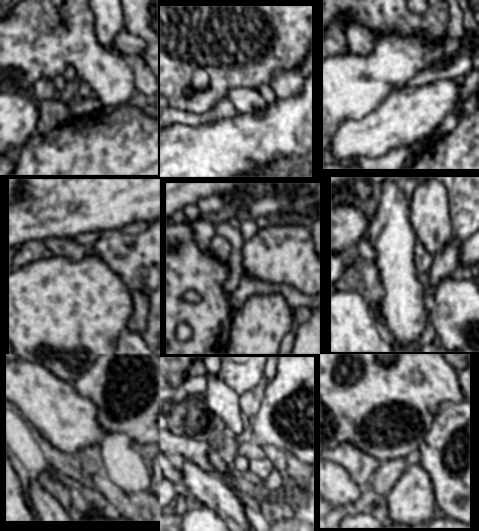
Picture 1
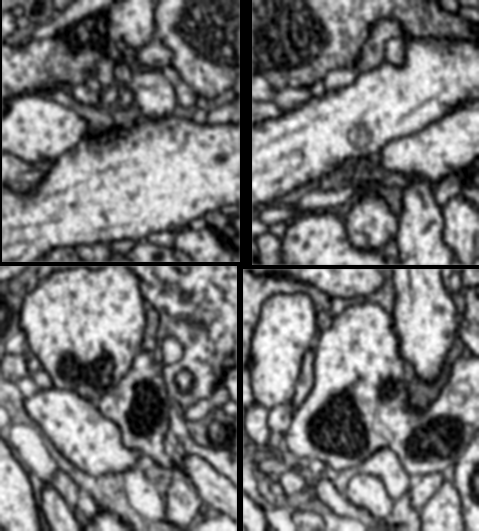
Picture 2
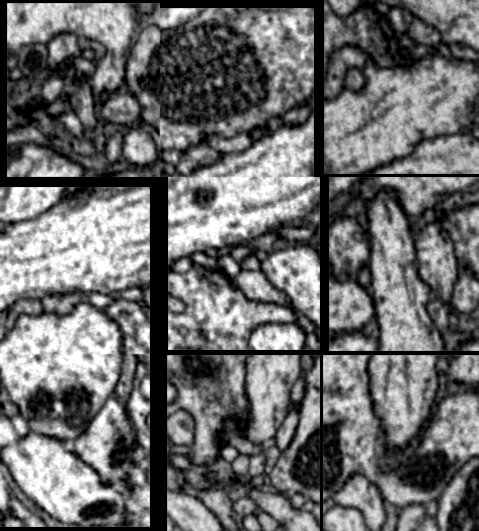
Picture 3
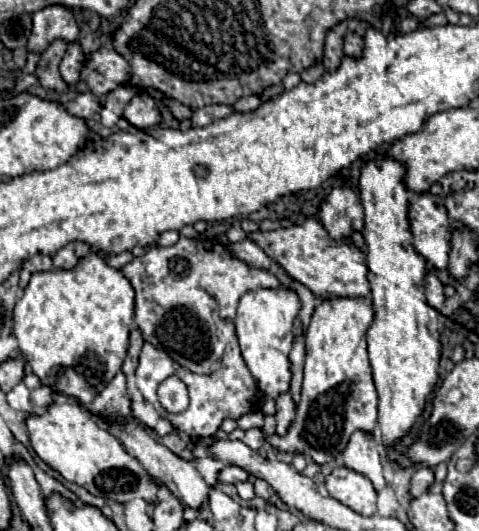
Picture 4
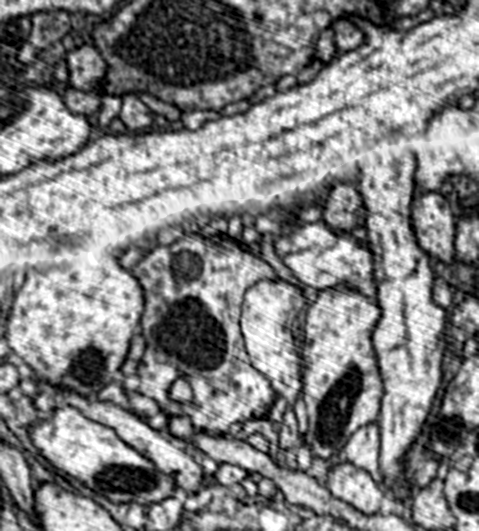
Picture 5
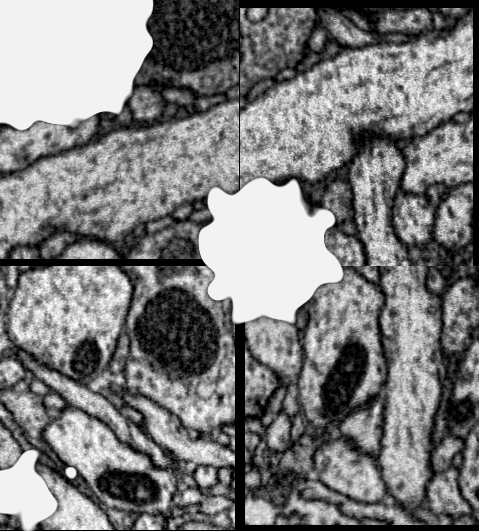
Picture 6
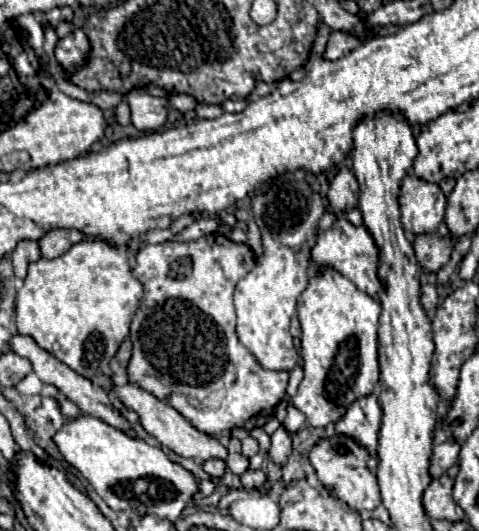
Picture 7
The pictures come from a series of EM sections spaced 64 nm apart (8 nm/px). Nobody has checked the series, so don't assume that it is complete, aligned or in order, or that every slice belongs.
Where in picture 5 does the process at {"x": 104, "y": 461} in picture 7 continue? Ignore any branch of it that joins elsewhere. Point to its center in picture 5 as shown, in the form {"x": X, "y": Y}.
{"x": 91, "y": 451}

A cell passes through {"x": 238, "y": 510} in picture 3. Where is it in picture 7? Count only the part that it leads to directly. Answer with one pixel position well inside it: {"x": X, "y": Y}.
{"x": 215, "y": 467}

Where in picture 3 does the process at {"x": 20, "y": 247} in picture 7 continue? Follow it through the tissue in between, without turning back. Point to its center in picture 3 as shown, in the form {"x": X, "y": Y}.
{"x": 23, "y": 306}

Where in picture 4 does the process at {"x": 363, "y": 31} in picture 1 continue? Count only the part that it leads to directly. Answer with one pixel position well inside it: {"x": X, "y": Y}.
{"x": 354, "y": 45}

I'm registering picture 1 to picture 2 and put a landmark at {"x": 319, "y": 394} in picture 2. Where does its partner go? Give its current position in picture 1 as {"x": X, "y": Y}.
{"x": 284, "y": 381}

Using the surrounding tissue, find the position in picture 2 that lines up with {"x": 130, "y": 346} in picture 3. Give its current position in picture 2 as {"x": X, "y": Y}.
{"x": 153, "y": 293}

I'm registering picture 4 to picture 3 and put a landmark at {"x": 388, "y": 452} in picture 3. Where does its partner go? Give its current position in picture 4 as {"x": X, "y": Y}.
{"x": 391, "y": 421}

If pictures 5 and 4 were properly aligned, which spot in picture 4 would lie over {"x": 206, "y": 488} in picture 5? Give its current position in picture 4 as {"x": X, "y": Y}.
{"x": 203, "y": 491}

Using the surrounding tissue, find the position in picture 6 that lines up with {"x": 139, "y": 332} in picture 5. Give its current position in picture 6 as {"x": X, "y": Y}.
{"x": 127, "y": 328}

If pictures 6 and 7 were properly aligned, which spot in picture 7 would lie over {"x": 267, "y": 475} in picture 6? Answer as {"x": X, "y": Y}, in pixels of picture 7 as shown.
{"x": 272, "y": 479}

